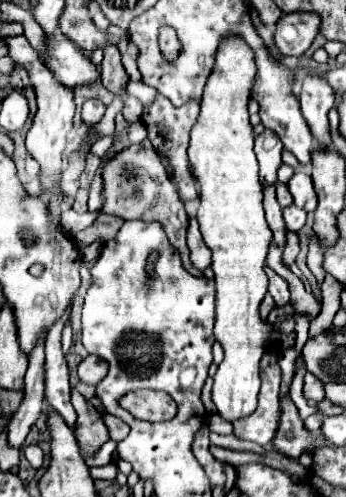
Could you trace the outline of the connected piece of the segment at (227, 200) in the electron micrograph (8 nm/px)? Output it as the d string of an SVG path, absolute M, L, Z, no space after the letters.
M224 36L218 44L214 70L204 86L202 100L200 100L200 116L190 132L190 146L188 146L188 158L190 166L194 170L198 188L200 188L200 208L196 212L196 220L200 224L200 232L204 236L206 246L212 250L212 270L214 270L214 282L216 282L216 326L214 336L224 348L224 360L218 366L218 372L214 376L214 388L212 388L212 400L218 408L218 414L234 422L242 416L248 416L256 408L256 396L260 390L260 378L258 378L258 366L260 358L270 342L272 326L268 326L258 312L260 302L268 294L268 276L264 272L266 268L266 256L272 242L272 230L264 218L264 206L262 206L262 182L258 176L258 160L254 154L254 132L250 124L248 114L248 102L252 96L252 86L256 78L256 54L254 50L244 42L242 36Z

